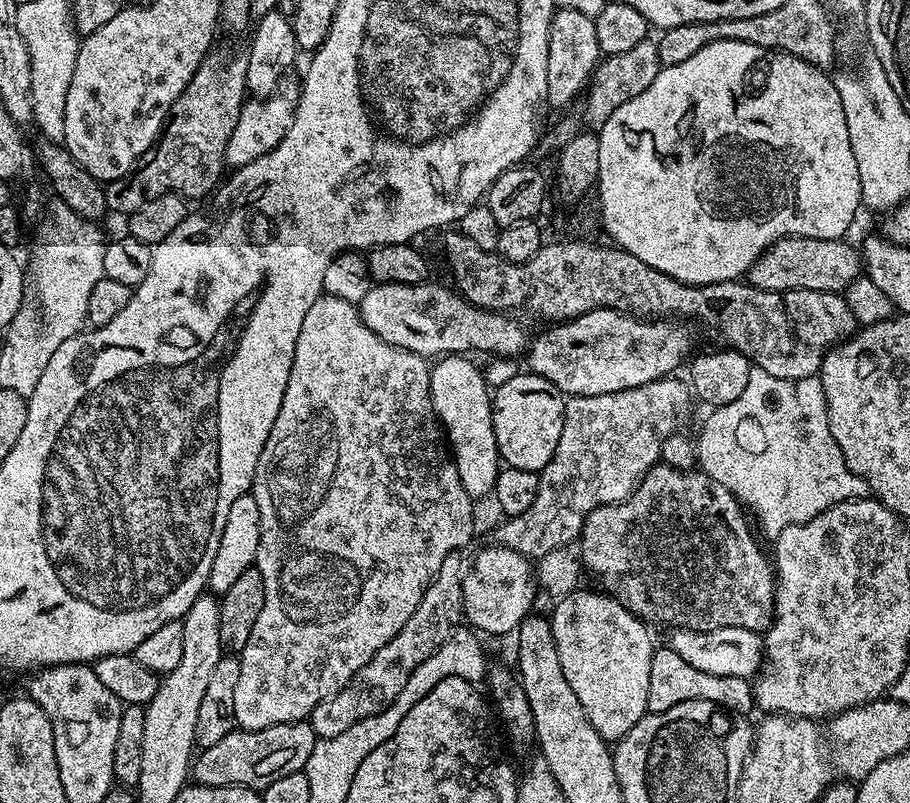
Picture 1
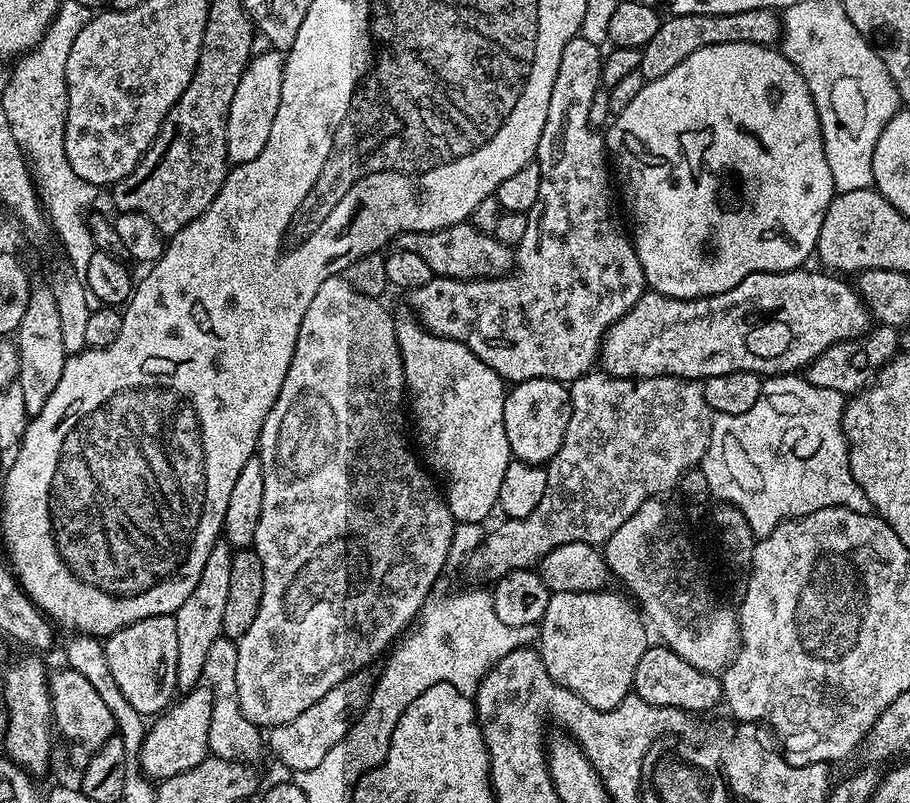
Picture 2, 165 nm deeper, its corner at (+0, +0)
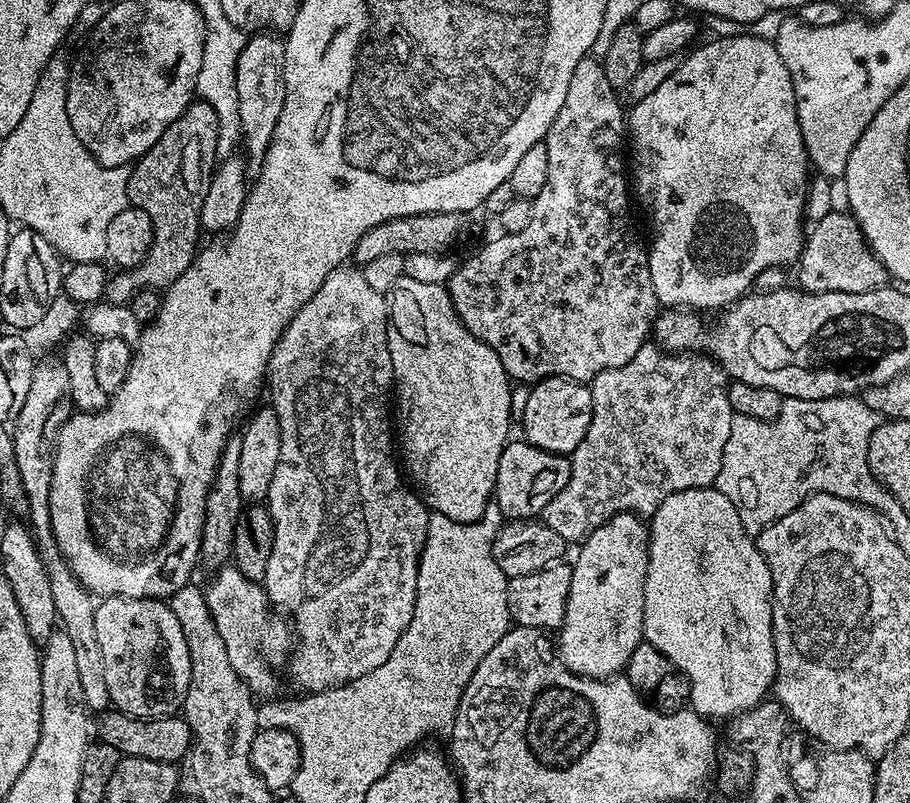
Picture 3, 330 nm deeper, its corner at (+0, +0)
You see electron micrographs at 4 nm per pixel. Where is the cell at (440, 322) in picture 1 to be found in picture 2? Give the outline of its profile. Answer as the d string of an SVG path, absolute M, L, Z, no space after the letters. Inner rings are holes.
M576 36L570 42L566 42L566 50L562 52L562 63L558 66L558 78L554 78L554 90L550 90L550 110L546 118L546 126L542 126L542 138L538 138L535 163L540 166L542 174L542 186L538 186L538 202L528 213L526 222L526 235L522 242L514 248L514 271L506 276L490 276L478 280L455 280L445 276L433 276L426 286L418 286L411 289L407 307L416 313L417 320L428 329L429 332L442 338L450 338L454 342L462 342L486 366L490 366L500 375L505 382L519 382L521 380L559 380L571 382L584 376L597 367L600 358L600 347L604 341L604 335L625 316L638 302L638 298L644 295L646 285L644 283L644 271L642 262L638 262L638 254L633 237L624 229L624 220L616 209L616 200L612 197L612 180L608 177L608 164L610 168L610 153L605 137L597 129L592 128L589 119L590 102L593 101L594 92L601 88L600 71L604 61L602 59L601 45L594 42L586 42L586 38Z

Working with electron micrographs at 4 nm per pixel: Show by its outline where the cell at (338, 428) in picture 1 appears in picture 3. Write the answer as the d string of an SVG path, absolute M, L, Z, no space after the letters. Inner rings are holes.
M341 266L330 270L330 274L326 274L326 282L318 286L314 298L310 298L310 302L306 302L306 306L302 306L298 314L294 314L282 338L276 343L266 377L267 383L272 383L270 407L278 414L278 426L282 430L282 450L278 450L278 466L274 466L274 478L270 478L266 501L267 510L274 522L274 546L270 550L270 563L266 565L262 587L273 609L285 608L292 615L290 624L298 643L291 653L286 672L292 675L293 682L304 694L325 692L328 688L337 688L339 684L349 684L354 678L362 678L362 674L370 674L370 670L378 670L378 666L382 666L382 662L390 658L398 638L402 638L414 614L418 562L420 551L424 548L430 515L423 499L406 483L397 457L396 460L392 457L394 428L390 423L390 393L394 388L394 381L388 349L388 302L385 293L372 289L366 283L364 273L359 267L348 267Z

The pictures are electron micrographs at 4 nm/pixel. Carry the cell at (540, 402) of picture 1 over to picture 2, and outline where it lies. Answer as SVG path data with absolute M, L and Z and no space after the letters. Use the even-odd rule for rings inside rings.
M521 380L507 389L504 397L504 421L506 422L506 442L510 442L513 457L527 464L547 465L558 454L566 438L566 426L570 426L572 413L572 393L559 380Z

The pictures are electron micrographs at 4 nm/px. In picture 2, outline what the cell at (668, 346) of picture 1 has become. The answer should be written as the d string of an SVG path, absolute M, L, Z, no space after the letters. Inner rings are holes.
M797 270L794 272L759 272L758 274L750 274L746 278L742 278L742 282L738 282L738 286L734 286L722 294L699 296L697 300L679 300L678 298L663 296L651 290L645 291L644 295L638 298L638 302L634 302L632 309L621 320L614 322L614 326L610 326L610 330L604 335L604 341L600 347L599 367L610 376L630 378L631 380L654 378L655 376L677 376L680 380L698 380L703 382L710 379L711 376L730 374L731 372L757 372L761 378L799 373L801 370L807 369L808 365L814 363L826 350L830 350L830 346L834 346L843 340L857 340L859 336L863 336L870 328L870 323L868 324L868 320L870 321L868 307L860 297L859 291L853 285L851 288L844 281L847 279L841 278L836 274L829 274L824 270L819 270L820 272L808 271Z

